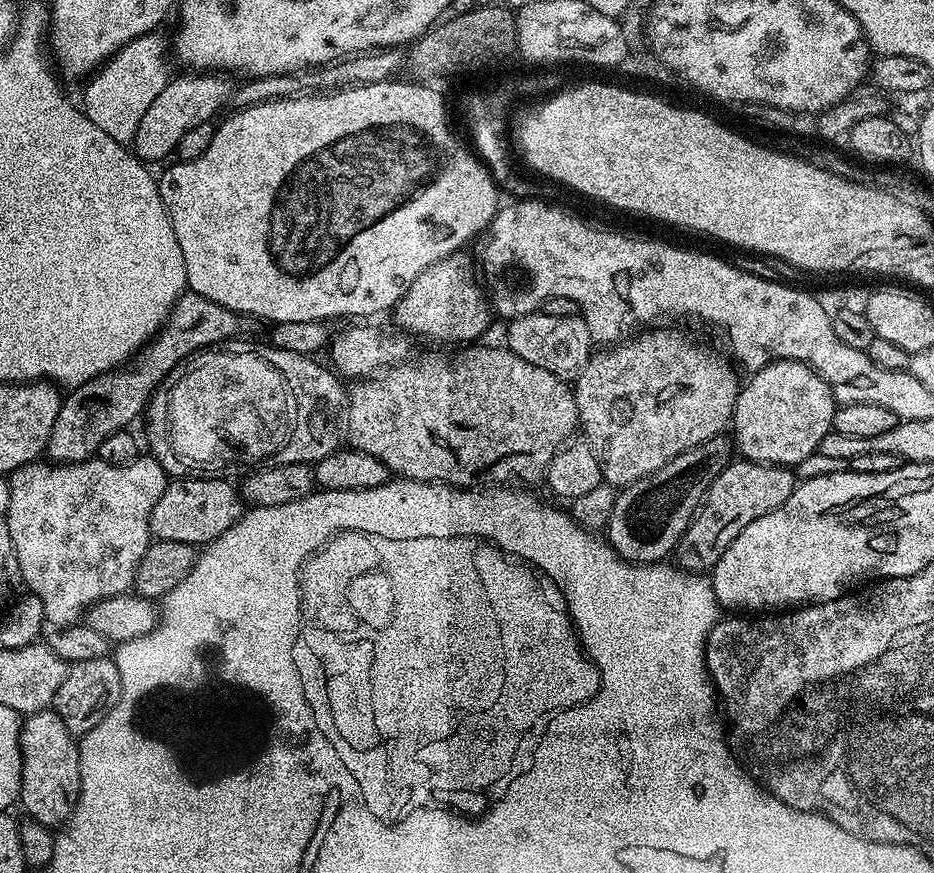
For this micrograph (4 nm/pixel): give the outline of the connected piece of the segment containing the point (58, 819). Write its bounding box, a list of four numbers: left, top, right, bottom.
[19,710,80,830]

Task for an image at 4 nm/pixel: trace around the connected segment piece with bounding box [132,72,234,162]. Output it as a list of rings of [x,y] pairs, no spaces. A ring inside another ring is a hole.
[[[191,72],[192,74],[173,75],[154,102],[145,108],[142,121],[132,146],[137,156],[145,162],[160,160],[175,151],[177,142],[190,127],[212,120],[234,92],[234,82],[222,72]]]

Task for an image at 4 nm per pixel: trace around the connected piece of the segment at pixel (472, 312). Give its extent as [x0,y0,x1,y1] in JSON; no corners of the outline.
[394,258,490,341]

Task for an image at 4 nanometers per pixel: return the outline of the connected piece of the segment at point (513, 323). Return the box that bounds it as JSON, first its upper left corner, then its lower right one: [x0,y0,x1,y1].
[506,310,594,378]

